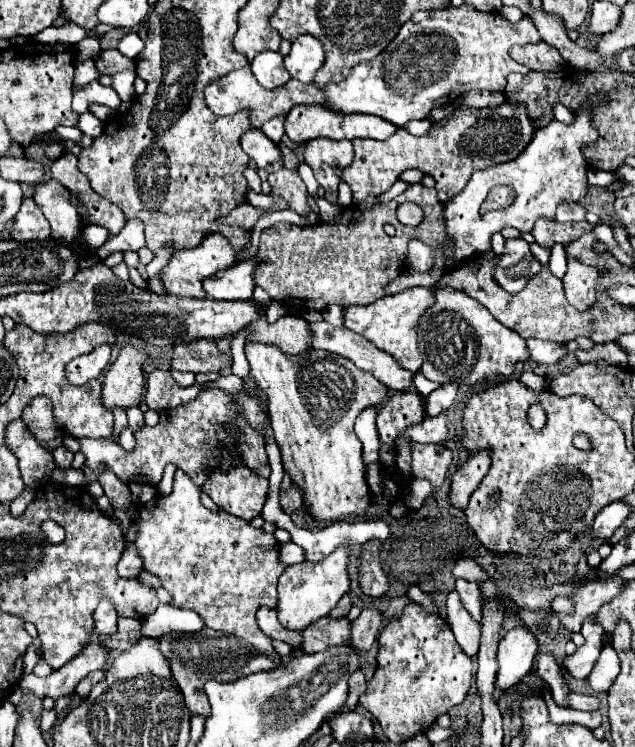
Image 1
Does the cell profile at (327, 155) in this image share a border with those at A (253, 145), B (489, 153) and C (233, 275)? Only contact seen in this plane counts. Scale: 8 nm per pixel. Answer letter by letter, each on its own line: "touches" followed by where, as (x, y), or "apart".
A: apart
B: touches (351, 163)
C: apart

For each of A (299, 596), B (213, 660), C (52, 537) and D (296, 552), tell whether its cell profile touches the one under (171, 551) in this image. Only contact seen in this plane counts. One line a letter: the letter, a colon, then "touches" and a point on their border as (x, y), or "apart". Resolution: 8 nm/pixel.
A: touches (277, 586)
B: touches (246, 641)
C: apart
D: touches (280, 556)

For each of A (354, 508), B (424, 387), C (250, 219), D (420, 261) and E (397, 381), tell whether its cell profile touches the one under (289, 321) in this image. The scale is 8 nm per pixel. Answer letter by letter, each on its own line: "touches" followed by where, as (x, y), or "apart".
A: touches (278, 348)
B: apart
C: apart
D: apart
E: touches (312, 336)

